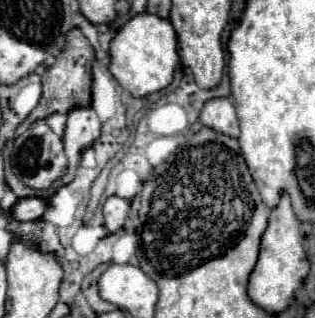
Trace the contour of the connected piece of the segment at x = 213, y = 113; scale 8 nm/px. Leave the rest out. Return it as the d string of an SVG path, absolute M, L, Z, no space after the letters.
M214 97L206 101L200 111L200 123L214 131L222 131L230 137L238 137L240 133L236 107L230 97Z

